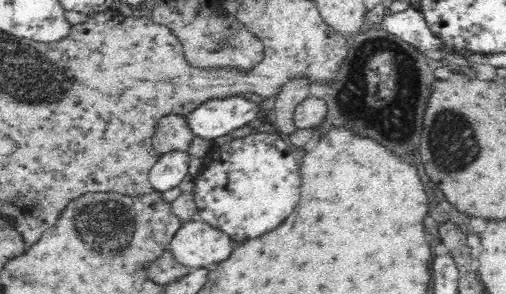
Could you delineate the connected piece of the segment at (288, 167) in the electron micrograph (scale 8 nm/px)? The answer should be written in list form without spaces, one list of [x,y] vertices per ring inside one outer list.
[[[264,129],[257,134],[234,139],[215,146],[202,160],[202,167],[193,179],[197,217],[229,234],[234,242],[254,238],[268,232],[270,228],[276,228],[298,202],[300,171],[293,150],[280,133]]]

